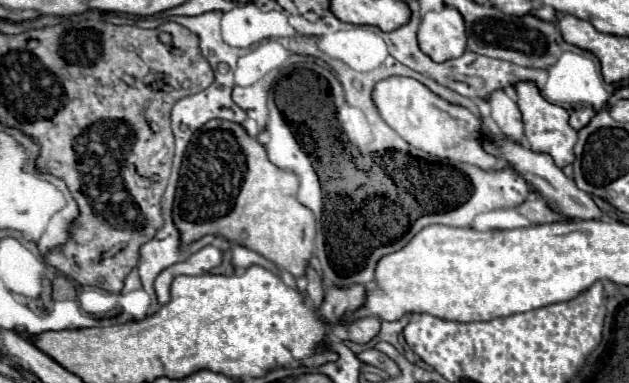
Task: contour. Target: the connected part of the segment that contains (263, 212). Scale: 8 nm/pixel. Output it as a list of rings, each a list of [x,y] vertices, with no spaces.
[[[212,119],[204,127],[200,127],[188,143],[182,167],[180,181],[176,187],[176,199],[172,209],[174,227],[180,233],[180,243],[190,245],[204,235],[220,235],[228,241],[236,241],[238,245],[252,249],[278,265],[280,269],[292,273],[296,279],[306,275],[306,267],[312,259],[314,251],[314,235],[316,221],[314,213],[306,209],[296,199],[298,193],[298,177],[290,171],[282,171],[272,165],[266,157],[266,149],[252,139],[242,125]]]

